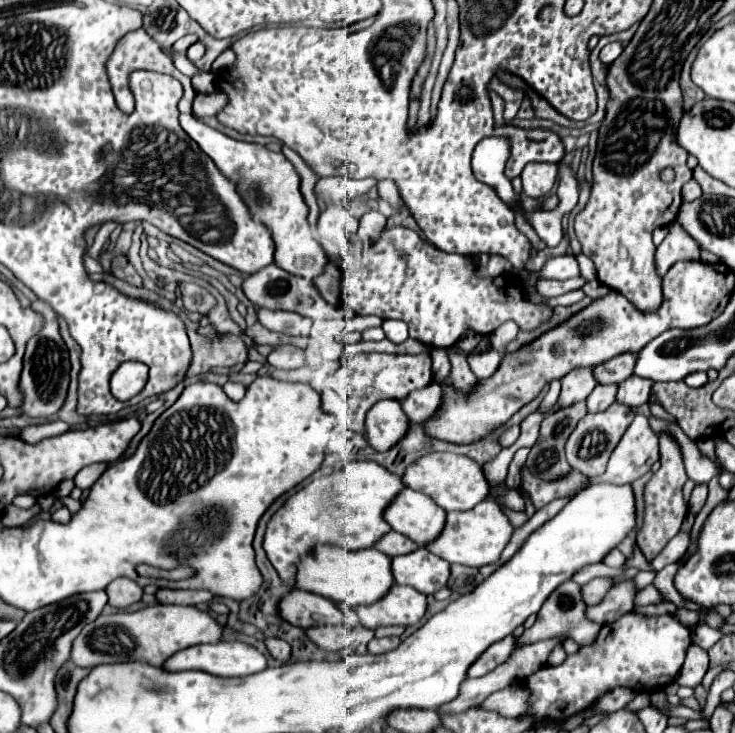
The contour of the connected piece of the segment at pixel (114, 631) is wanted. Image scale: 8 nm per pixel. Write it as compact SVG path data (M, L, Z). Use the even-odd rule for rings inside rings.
M148 605L134 613L102 613L94 623L84 625L72 643L72 661L78 667L96 667L100 663L120 661L148 661L150 665L164 665L164 661L180 649L198 643L220 641L222 627L204 611L184 605Z

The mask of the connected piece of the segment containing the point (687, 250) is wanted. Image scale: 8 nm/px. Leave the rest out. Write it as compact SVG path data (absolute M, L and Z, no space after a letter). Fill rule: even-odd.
M674 221L668 225L666 239L656 249L658 273L664 275L676 261L682 259L700 259L700 247L688 233L684 233L682 225Z

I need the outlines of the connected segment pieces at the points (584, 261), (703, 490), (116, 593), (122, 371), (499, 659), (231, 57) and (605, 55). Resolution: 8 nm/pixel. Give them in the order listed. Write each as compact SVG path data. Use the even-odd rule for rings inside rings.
M578 255L578 265L580 265L580 275L586 279L586 281L594 281L596 279L596 267L592 263L590 257L586 255Z
M696 485L694 491L692 491L692 497L690 497L690 513L696 515L704 507L706 497L708 497L708 487L706 485Z
M116 579L116 581L112 581L112 585L108 585L106 593L108 593L108 603L112 607L124 609L124 607L140 601L144 595L144 589L132 579Z
M124 361L112 375L110 387L118 401L128 401L138 395L148 381L148 367L140 361Z
M508 635L504 641L498 641L496 645L492 645L492 649L488 649L486 653L482 653L468 669L468 677L480 677L484 673L490 673L492 669L496 669L498 665L502 665L510 653L514 651L514 635Z
M227 49L214 61L212 64L212 71L218 72L223 68L230 69L230 67L234 67L234 63L236 63L236 53L234 53L232 49Z
M608 43L602 51L600 51L600 59L604 61L604 63L612 63L614 59L618 59L620 57L620 53L624 51L624 47L622 47L622 43Z

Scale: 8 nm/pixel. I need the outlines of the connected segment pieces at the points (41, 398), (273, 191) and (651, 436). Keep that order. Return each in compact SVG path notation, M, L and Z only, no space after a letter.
M34 301L32 309L44 317L44 327L26 343L26 355L24 355L24 369L20 375L20 393L22 393L22 405L20 411L28 417L50 417L54 415L68 391L68 373L70 373L70 359L68 359L68 347L62 341L58 333L58 321L52 307L44 301Z
M180 119L182 129L200 145L200 149L216 163L216 167L230 179L236 181L240 195L250 207L252 215L270 227L276 253L274 263L288 273L296 273L298 277L314 279L322 275L328 257L322 245L314 237L314 229L308 223L308 205L300 193L300 177L294 171L292 163L282 153L272 153L262 145L236 141L214 127L208 127L200 119Z
M636 415L632 425L622 435L618 447L614 449L608 469L604 475L592 479L592 483L632 483L646 475L650 467L660 459L658 451L658 435L650 429L648 419L644 415Z

